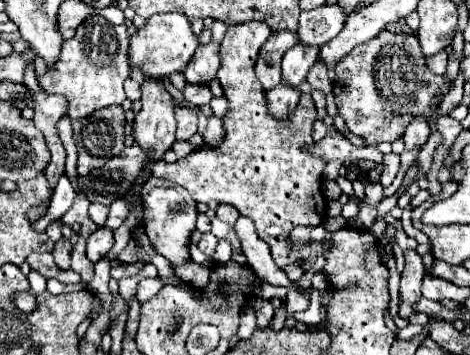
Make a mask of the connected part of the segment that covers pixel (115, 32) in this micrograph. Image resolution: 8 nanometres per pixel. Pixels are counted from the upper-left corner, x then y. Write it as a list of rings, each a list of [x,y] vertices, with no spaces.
[[[84,21],[76,35],[64,41],[60,57],[50,73],[38,77],[38,83],[46,89],[46,93],[58,93],[68,99],[68,117],[70,121],[78,121],[94,113],[96,109],[104,109],[108,105],[120,105],[124,95],[124,79],[130,75],[128,63],[128,35],[126,25],[112,25],[106,21]]]

